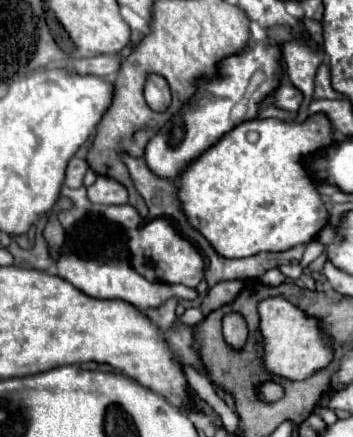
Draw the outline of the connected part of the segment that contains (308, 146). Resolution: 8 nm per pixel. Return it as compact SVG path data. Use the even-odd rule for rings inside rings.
M316 114L316 116L308 116L304 122L298 122L298 120L278 120L278 118L264 118L264 120L248 120L248 122L242 122L240 126L236 126L234 130L230 130L226 136L222 136L212 148L208 148L198 160L194 160L180 176L180 202L182 202L182 208L190 220L190 224L200 230L206 240L216 248L218 254L226 256L226 258L248 258L248 256L254 256L258 252L284 252L292 246L298 246L298 244L308 244L312 242L320 228L324 228L328 224L328 208L326 204L322 202L322 196L318 192L318 182L308 174L306 166L304 166L304 158L306 156L312 156L328 146L334 144L334 132L332 132L332 124L330 120L324 116L324 114ZM250 132L256 132L258 138L256 140L250 140Z

